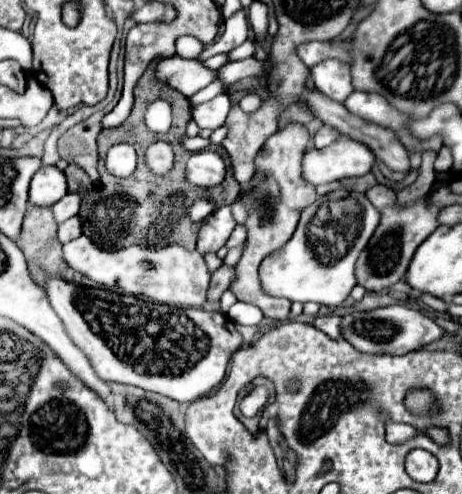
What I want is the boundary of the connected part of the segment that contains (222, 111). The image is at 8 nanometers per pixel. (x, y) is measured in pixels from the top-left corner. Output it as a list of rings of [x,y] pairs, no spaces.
[[[223,93],[223,95],[219,95],[207,103],[195,105],[193,107],[193,119],[201,129],[213,131],[225,123],[229,109],[231,109],[231,99],[227,93]]]

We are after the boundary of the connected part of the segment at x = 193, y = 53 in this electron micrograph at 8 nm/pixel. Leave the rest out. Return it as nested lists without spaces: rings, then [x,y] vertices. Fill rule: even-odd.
[[[182,36],[176,41],[176,55],[184,59],[196,59],[203,50],[203,44],[192,36]]]

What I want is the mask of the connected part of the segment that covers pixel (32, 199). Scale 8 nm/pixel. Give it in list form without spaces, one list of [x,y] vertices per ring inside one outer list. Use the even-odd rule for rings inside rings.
[[[55,165],[41,167],[33,179],[29,189],[29,203],[31,205],[53,205],[67,193],[65,173],[59,171]]]

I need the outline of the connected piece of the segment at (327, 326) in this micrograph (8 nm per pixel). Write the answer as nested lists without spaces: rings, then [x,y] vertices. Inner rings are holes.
[[[325,315],[325,317],[315,317],[313,325],[323,331],[325,335],[329,335],[331,339],[339,339],[341,337],[341,329],[339,329],[341,319],[337,315]]]

